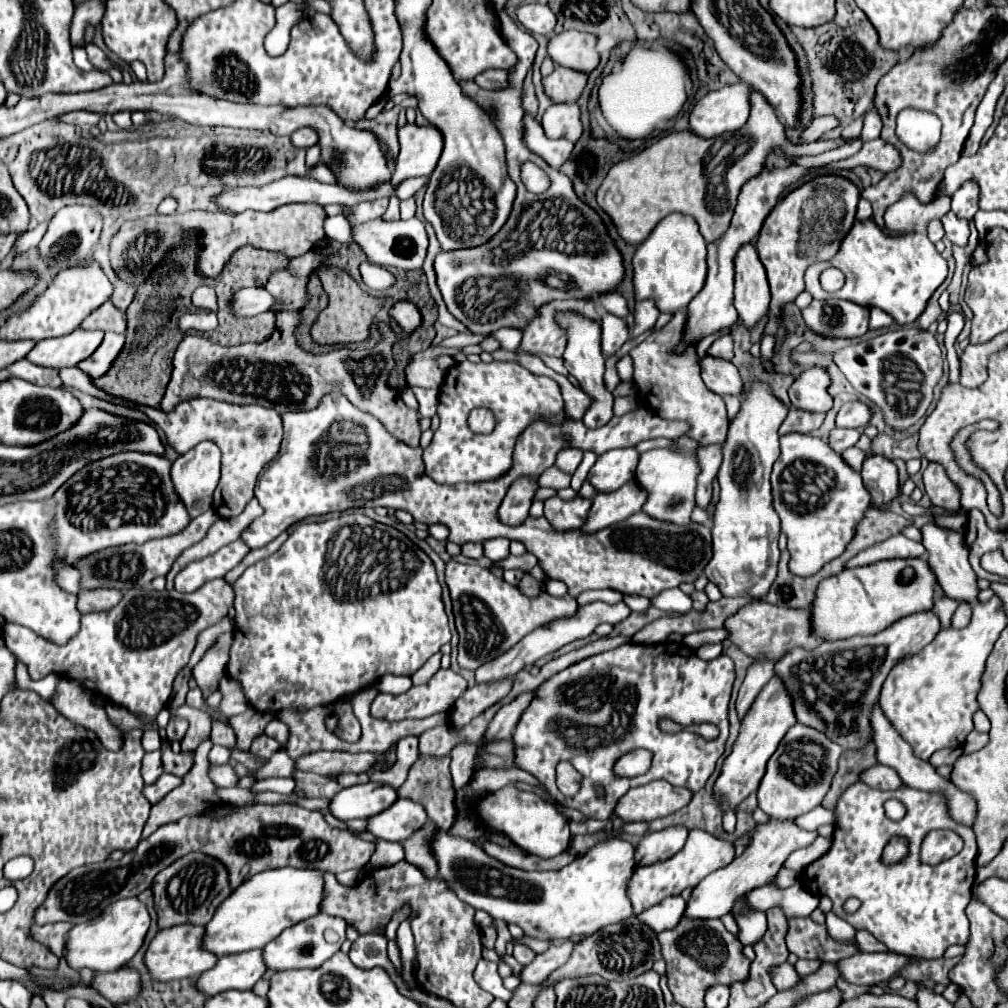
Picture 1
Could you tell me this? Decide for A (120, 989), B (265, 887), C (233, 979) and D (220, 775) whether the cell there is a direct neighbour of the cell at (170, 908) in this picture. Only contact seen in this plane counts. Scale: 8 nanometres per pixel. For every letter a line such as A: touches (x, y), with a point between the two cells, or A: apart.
A: apart
B: touches (216, 909)
C: apart
D: apart

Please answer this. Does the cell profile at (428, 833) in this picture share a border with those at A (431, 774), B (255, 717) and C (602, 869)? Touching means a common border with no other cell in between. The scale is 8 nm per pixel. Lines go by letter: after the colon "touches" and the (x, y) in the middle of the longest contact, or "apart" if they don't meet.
A: touches (434, 822)
B: apart
C: touches (434, 853)

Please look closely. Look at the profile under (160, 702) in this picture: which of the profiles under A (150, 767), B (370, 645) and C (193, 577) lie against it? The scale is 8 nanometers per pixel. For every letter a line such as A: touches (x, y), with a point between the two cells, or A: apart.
A: apart
B: touches (234, 594)
C: touches (198, 587)

